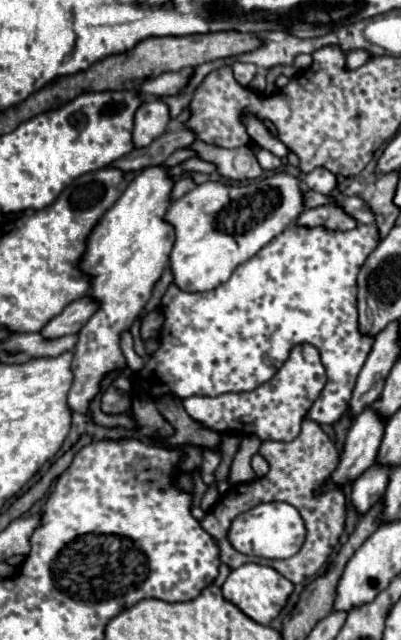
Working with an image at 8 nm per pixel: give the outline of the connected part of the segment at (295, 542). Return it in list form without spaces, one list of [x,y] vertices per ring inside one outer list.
[[[262,503],[247,513],[238,515],[228,529],[230,545],[238,552],[250,555],[250,557],[286,559],[300,551],[304,539],[306,539],[304,519],[300,517],[298,509],[288,503]]]

